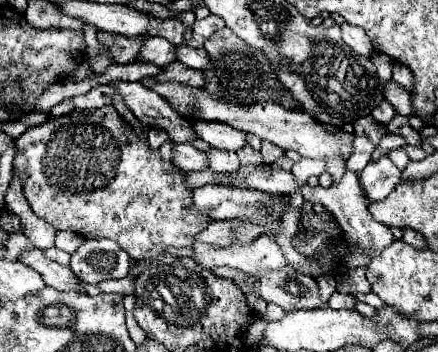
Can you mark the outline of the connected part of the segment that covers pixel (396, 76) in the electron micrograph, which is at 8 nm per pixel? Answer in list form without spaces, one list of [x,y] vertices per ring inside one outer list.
[[[398,62],[394,64],[392,80],[394,80],[398,86],[402,86],[404,90],[408,90],[408,92],[412,92],[412,90],[414,90],[414,76],[412,76],[410,68],[406,68],[404,64],[398,64]]]

